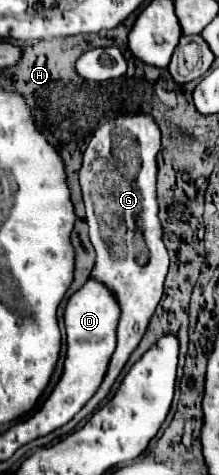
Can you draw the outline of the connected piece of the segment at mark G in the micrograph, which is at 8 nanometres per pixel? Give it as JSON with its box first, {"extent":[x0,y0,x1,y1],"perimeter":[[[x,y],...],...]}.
{"extent":[71,114,169,426],"perimeter":[[[121,114],[95,130],[83,156],[79,182],[87,208],[89,238],[97,252],[97,262],[91,276],[115,292],[121,306],[121,320],[117,328],[117,348],[109,362],[109,370],[97,394],[73,418],[71,424],[75,426],[83,418],[91,416],[109,394],[115,378],[145,334],[145,328],[163,296],[163,282],[169,270],[169,252],[163,244],[163,226],[159,220],[155,186],[159,144],[161,132],[151,116]]]}

